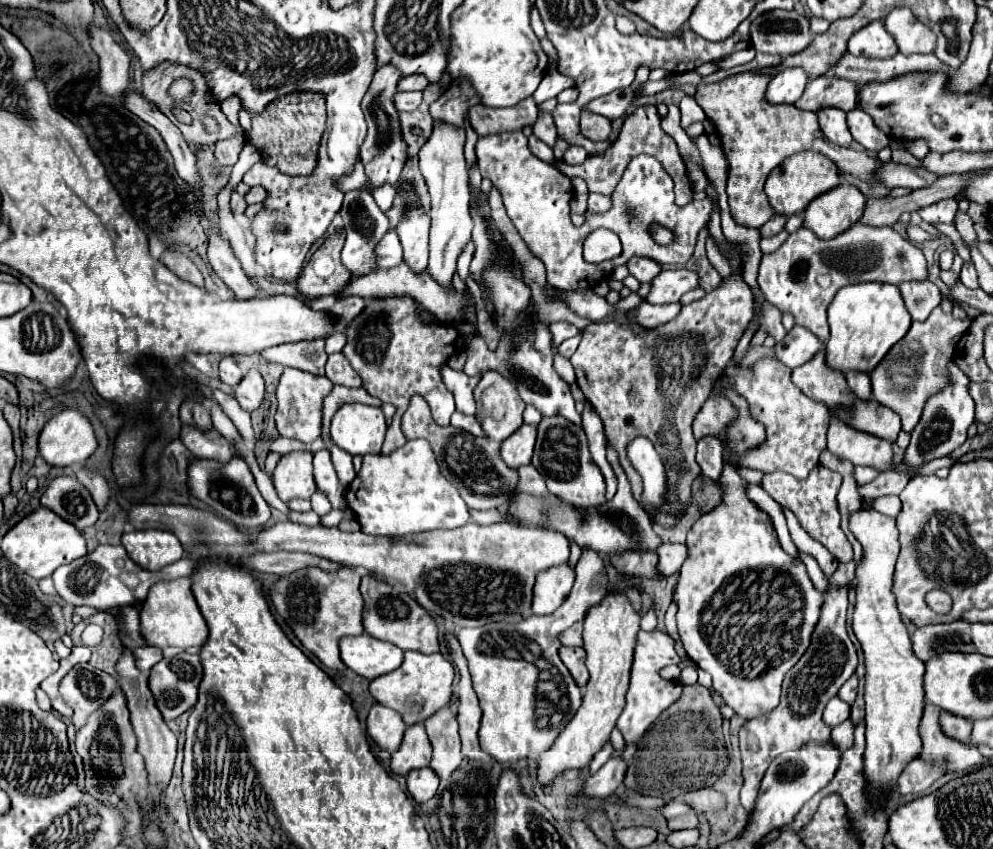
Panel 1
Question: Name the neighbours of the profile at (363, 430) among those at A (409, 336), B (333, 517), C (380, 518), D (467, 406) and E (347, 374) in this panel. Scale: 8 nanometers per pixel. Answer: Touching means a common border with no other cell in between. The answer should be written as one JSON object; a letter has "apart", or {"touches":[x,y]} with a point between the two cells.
{"A":{"touches":[383,439]},"B":"apart","C":{"touches":[371,453]},"D":"apart","E":"apart"}

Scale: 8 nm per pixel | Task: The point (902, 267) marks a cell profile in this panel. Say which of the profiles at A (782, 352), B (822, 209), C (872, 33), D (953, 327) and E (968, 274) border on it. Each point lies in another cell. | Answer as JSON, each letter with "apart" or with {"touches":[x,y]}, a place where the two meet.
{"A":{"touches":[811,331]},"B":{"touches":[828,238]},"C":"apart","D":"apart","E":"apart"}

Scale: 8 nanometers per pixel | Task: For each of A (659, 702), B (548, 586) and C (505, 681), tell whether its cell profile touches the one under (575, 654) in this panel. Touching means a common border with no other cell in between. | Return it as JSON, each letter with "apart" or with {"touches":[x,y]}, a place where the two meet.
{"A":"apart","B":"apart","C":{"touches":[567,669]}}

